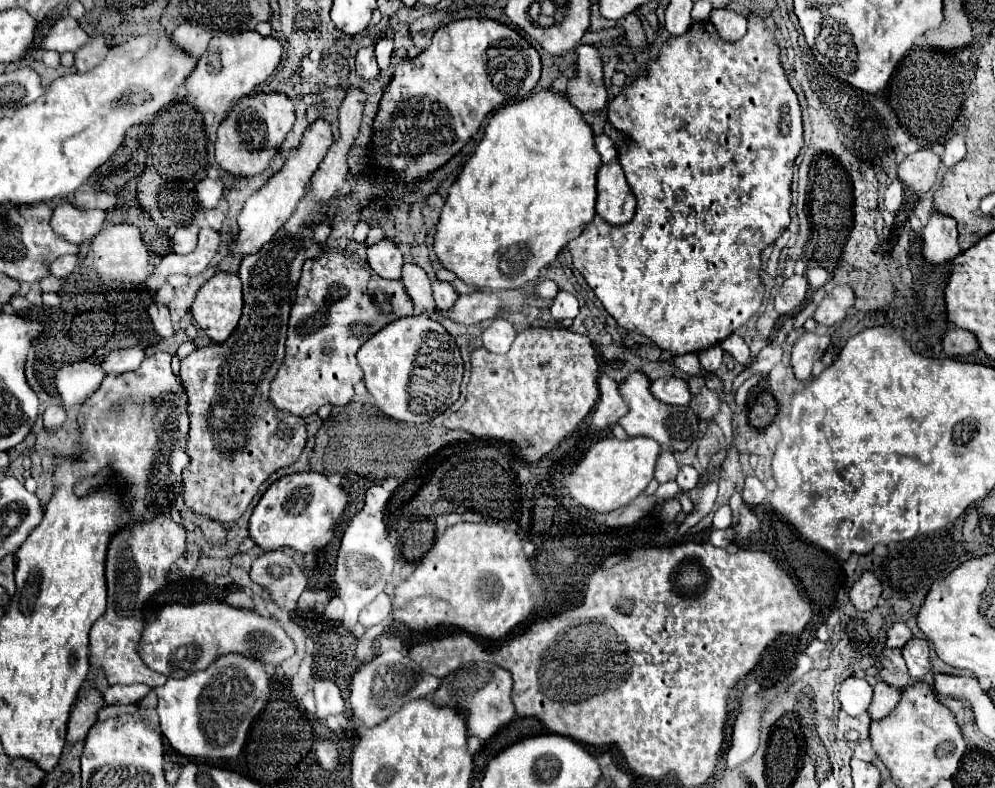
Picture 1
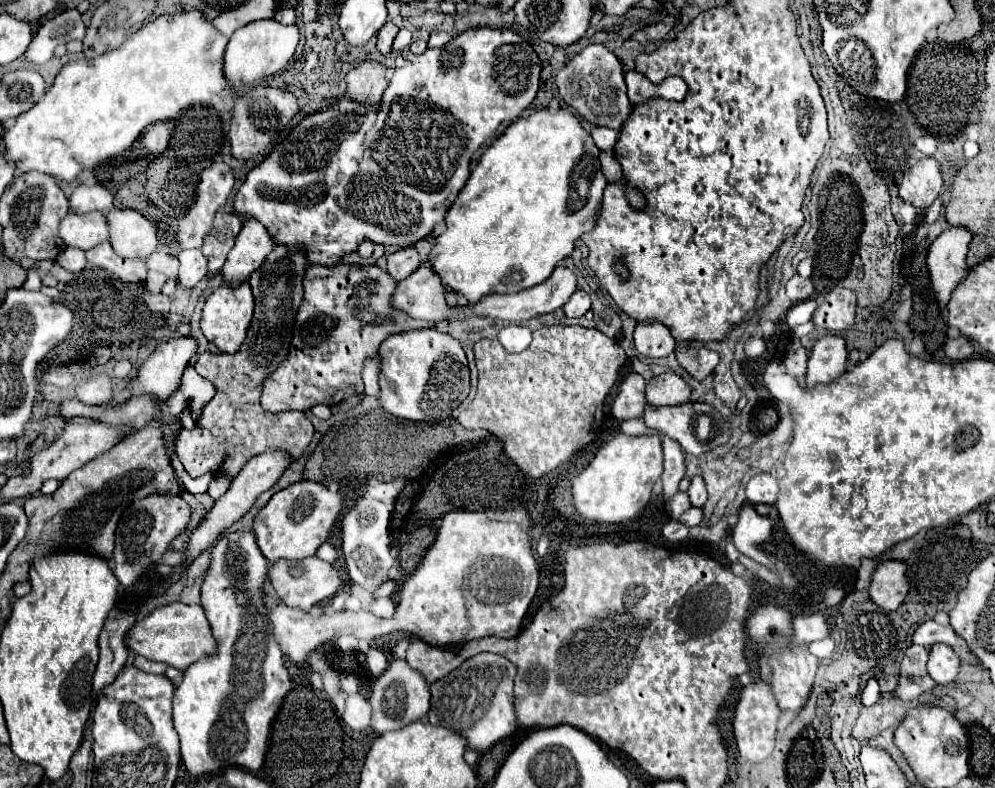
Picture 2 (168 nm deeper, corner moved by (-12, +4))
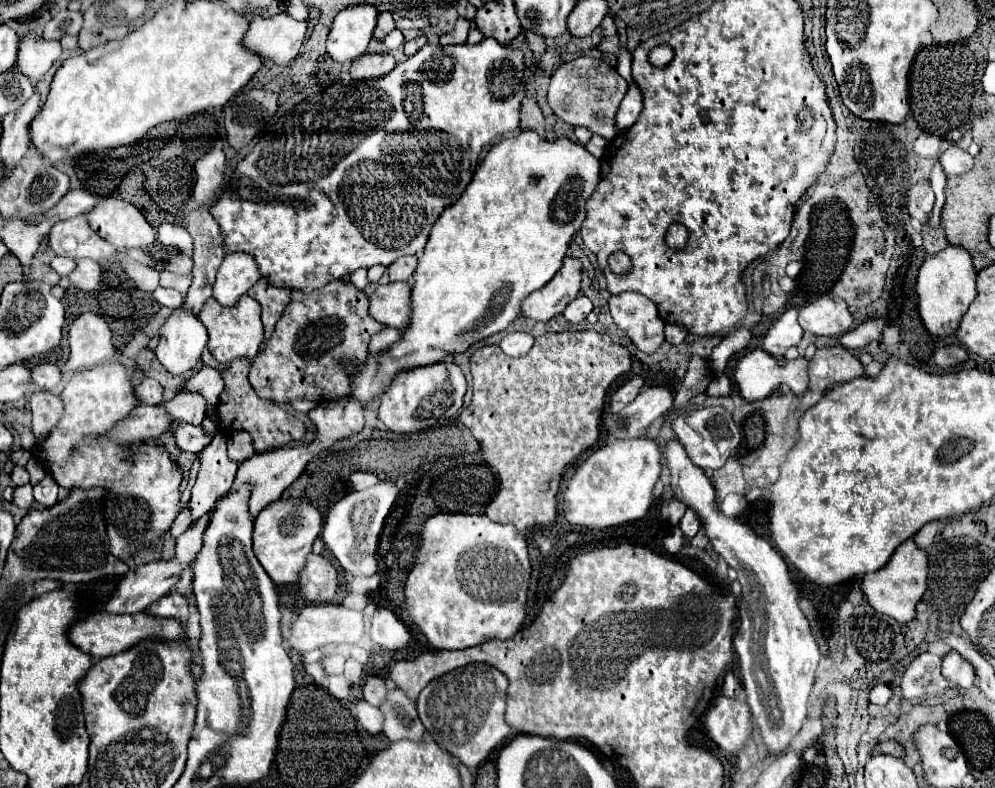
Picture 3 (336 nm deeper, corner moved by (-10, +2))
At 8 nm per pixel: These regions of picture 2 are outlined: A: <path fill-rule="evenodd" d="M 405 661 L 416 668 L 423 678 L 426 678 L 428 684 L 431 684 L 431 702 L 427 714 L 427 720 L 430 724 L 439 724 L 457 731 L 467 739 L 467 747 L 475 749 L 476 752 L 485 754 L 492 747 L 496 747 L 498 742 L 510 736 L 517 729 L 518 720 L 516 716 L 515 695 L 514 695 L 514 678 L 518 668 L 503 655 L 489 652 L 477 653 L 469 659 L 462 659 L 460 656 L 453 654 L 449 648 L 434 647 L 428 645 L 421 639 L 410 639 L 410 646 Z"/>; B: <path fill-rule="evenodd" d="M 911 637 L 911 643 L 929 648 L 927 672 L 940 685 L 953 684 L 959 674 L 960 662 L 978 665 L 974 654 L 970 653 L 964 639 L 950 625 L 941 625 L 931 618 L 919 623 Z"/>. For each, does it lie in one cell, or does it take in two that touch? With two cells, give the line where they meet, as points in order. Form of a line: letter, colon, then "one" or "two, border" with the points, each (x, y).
A: two, border (463, 660), (454, 670), (430, 683)
B: two, border (929, 648), (936, 642), (943, 642), (949, 645), (962, 660)

